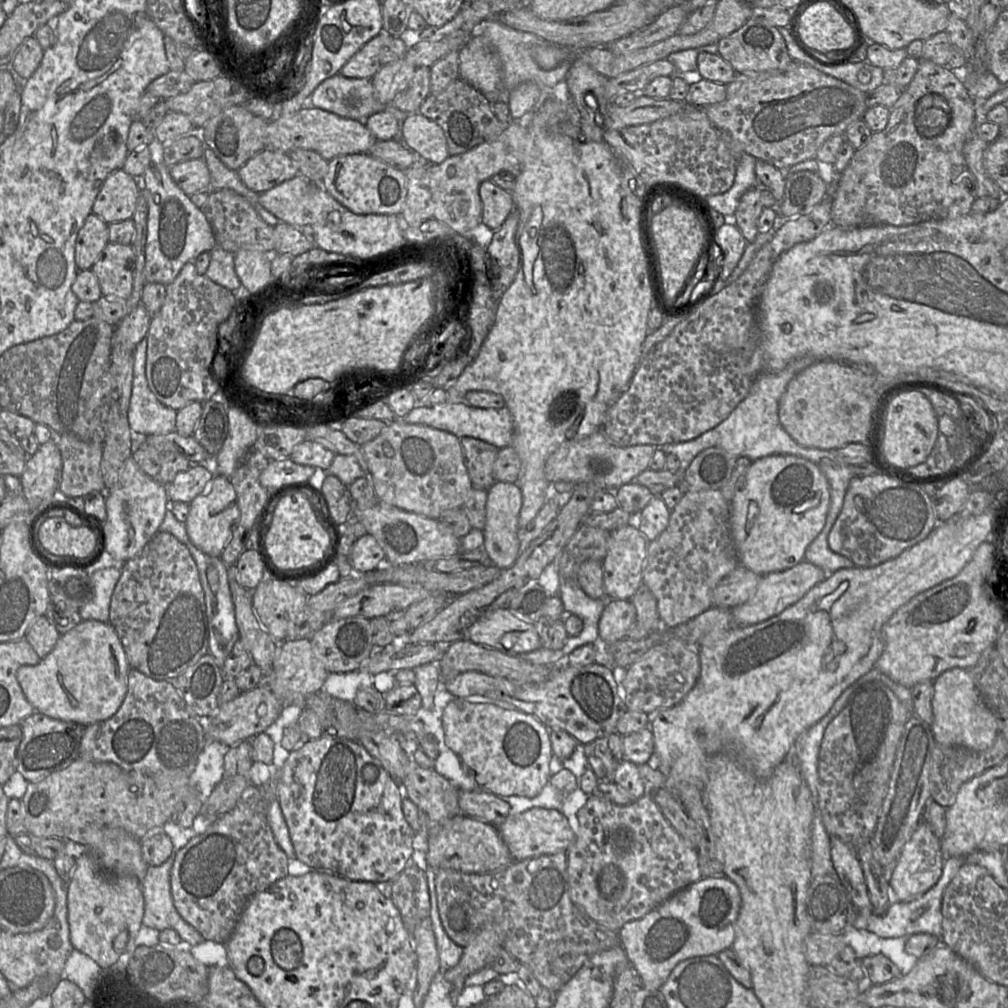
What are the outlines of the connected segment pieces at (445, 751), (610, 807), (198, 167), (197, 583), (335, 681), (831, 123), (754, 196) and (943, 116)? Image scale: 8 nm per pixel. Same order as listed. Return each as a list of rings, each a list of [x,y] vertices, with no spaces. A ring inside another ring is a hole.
[[[447,745],[438,746],[438,748],[439,756],[433,768],[438,774],[460,790],[482,791],[477,783],[464,772],[459,758]]]
[[[652,793],[628,805],[617,805],[589,795],[586,804],[577,813],[579,824],[575,841],[567,850],[567,874],[572,901],[593,920],[613,930],[640,919],[676,892],[701,879],[698,851],[689,845],[669,824]]]
[[[203,158],[170,166],[169,173],[178,187],[188,196],[210,188],[210,171]]]
[[[159,531],[140,553],[118,564],[121,576],[111,597],[109,623],[121,640],[131,668],[153,679],[175,683],[175,679],[189,666],[194,665],[209,653],[205,593],[196,562],[188,548],[174,535]]]
[[[357,669],[352,672],[329,673],[321,691],[337,699],[354,703],[361,688],[372,686],[374,675]]]
[[[792,60],[784,70],[743,72],[736,74],[734,79],[726,84],[725,100],[719,103],[708,105],[704,107],[704,109],[713,126],[719,132],[727,132],[733,138],[738,140],[742,144],[743,151],[745,153],[754,156],[756,159],[766,161],[774,165],[779,170],[783,170],[810,158],[815,158],[818,149],[829,137],[835,134],[844,134],[851,123],[863,119],[864,113],[868,109],[868,106],[866,104],[866,93],[833,76],[827,75],[810,65]]]
[[[760,184],[747,190],[739,201],[734,217],[736,227],[747,243],[754,242],[758,235],[758,219],[763,208],[760,200]]]
[[[926,94],[917,102],[915,126],[923,137],[932,138],[942,134],[950,118],[951,108],[946,99],[939,94]]]

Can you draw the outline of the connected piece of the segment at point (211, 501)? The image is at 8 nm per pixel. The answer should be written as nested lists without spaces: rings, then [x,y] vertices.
[[[215,474],[211,485],[202,494],[196,496],[189,505],[185,525],[190,541],[203,553],[212,557],[221,557],[231,537],[232,527],[240,518],[237,494],[230,478]]]

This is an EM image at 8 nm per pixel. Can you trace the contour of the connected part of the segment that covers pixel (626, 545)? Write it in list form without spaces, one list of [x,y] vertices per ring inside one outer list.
[[[634,522],[610,532],[607,554],[602,561],[606,599],[631,600],[642,583],[648,543]]]

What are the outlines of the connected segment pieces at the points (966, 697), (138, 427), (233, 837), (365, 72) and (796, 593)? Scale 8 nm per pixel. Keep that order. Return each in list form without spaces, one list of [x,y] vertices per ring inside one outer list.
[[[962,668],[949,669],[933,681],[933,687],[931,730],[936,743],[976,751],[991,748],[997,735],[997,720],[982,699],[969,671]]]
[[[147,337],[134,349],[134,374],[132,392],[128,409],[128,422],[134,434],[166,435],[176,429],[177,411],[162,404],[148,386],[146,378]]]
[[[277,777],[261,786],[249,785],[237,805],[218,817],[204,833],[175,852],[170,873],[173,903],[181,917],[205,940],[226,944],[248,901],[258,892],[289,875],[288,857],[277,844],[268,823],[271,803],[277,799]]]
[[[383,30],[365,43],[340,69],[340,74],[348,78],[372,79],[381,67],[379,53],[384,45],[384,37],[392,36]]]
[[[805,560],[786,570],[762,575],[754,595],[748,601],[731,609],[737,626],[757,624],[778,615],[800,600],[826,576],[827,573],[823,569]]]

